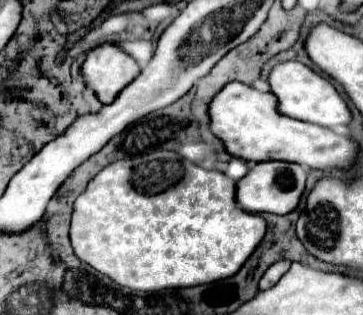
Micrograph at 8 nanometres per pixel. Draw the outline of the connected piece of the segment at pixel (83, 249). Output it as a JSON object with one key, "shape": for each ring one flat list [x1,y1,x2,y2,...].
{"shape":[[167,152,167,158,125,158,117,160,109,166,105,166,85,188,85,192,75,200,73,204,73,220,71,220,71,246,77,258,81,262,93,266,103,276,111,278,115,284,125,286,129,290,141,290,141,292,157,292,165,288,187,288,187,286,199,286,199,284,211,284,217,280,225,280,233,276,245,260,253,254,257,244,265,236,265,220,259,214,245,212,235,202,235,182,227,178,225,174,217,170,203,170,201,166,181,158,177,152]]}

